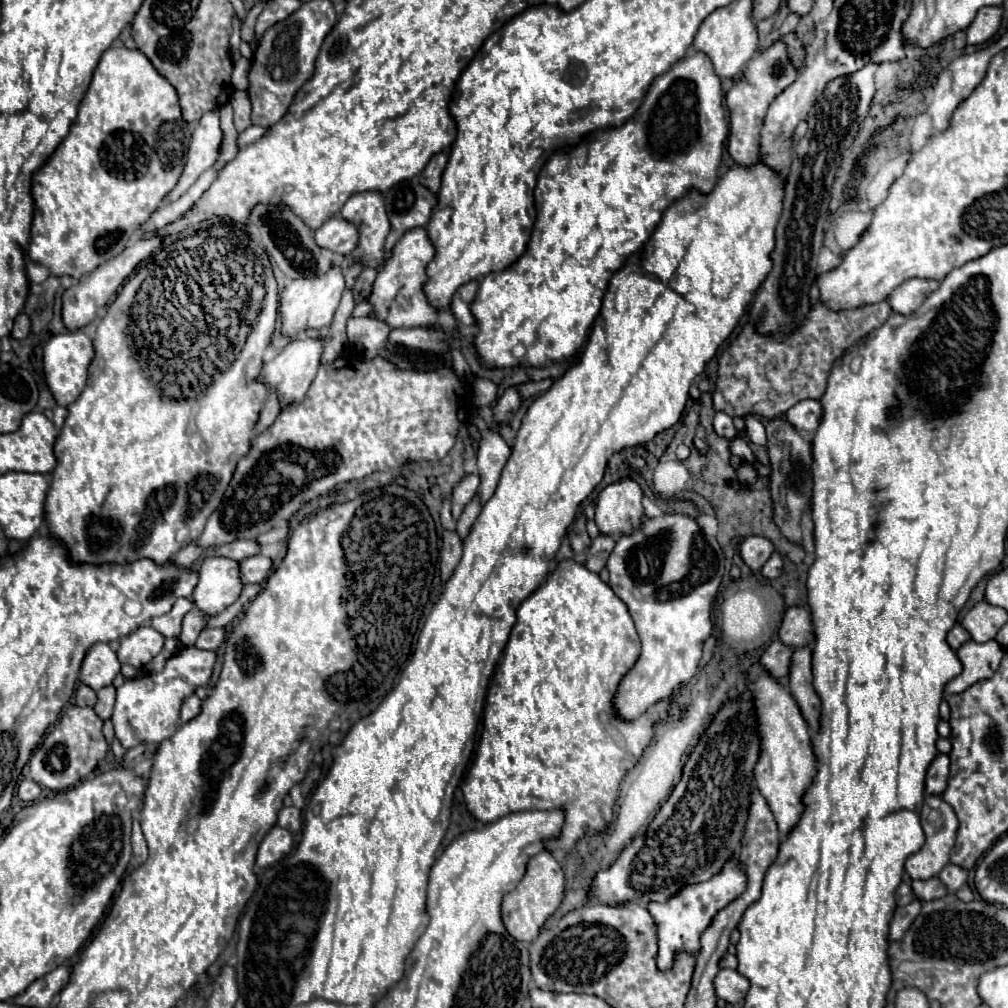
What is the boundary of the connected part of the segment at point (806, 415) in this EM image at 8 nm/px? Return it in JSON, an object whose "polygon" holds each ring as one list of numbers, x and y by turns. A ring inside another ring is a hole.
{"polygon":[[802,400,786,412,786,420,794,424,798,430,814,432,822,418,822,404,820,400]]}

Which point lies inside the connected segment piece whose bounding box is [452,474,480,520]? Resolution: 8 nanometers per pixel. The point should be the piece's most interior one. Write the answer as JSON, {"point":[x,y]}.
{"point":[463,491]}

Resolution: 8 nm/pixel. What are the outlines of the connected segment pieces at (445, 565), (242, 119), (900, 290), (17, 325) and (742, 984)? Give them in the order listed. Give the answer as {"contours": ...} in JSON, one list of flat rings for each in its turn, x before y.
{"contours":[[[444,530,442,532,442,548,440,548,442,580,448,580,450,578,450,574,454,572,460,556,462,556,462,538,458,536,458,532]],[[234,92,230,98,230,104,234,108,234,126,238,132,246,130,250,126,250,100,246,92]],[[910,278,910,280,906,280,888,298,890,300,890,306,892,306,892,312,898,312,898,314,908,316,936,288,938,288,938,282,936,280,922,280,922,278]],[[18,314,16,320,14,320,12,336,14,336,16,340,22,340,22,338,28,336,28,332,30,332,30,320,28,320,28,316,26,316,26,314]],[[724,968,714,978,714,988,722,1000,726,1000,730,1004,738,1004,744,1000,746,992,750,988,750,982,742,974,738,974,738,970]]]}

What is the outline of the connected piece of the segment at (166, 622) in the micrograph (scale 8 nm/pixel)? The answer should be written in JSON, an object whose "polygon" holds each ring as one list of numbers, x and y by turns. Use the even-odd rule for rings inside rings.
{"polygon":[[178,598,172,606,170,612,152,618,152,626,166,638,170,636,180,636,180,626,182,626,182,618,184,614,192,608,194,604,188,598]]}

